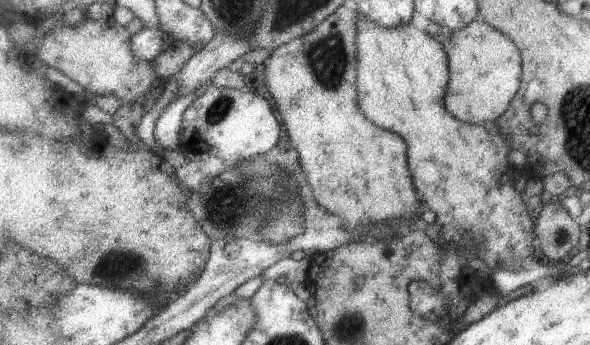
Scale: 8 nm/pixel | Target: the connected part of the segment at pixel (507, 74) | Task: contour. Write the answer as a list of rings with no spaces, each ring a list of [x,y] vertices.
[[[483,18],[464,30],[453,31],[443,42],[448,53],[451,79],[448,83],[448,112],[464,123],[482,124],[499,119],[511,106],[523,80],[523,60],[515,41],[486,24]]]

